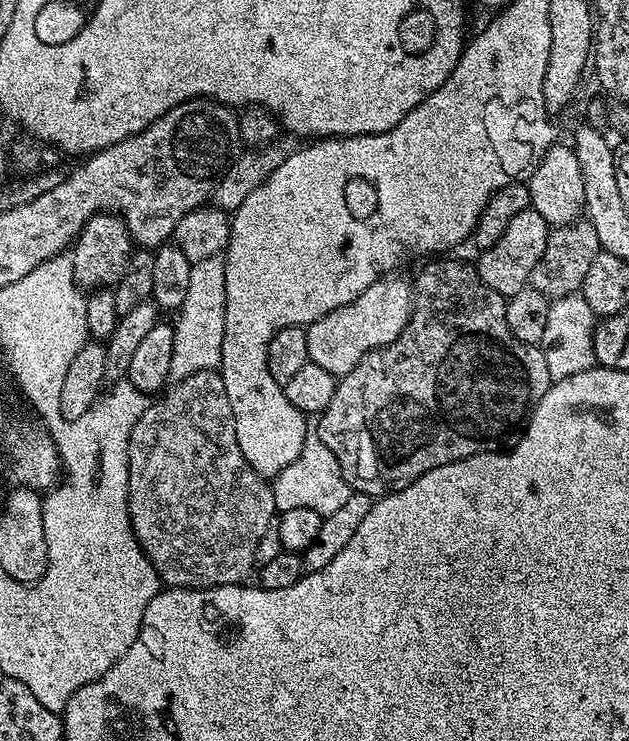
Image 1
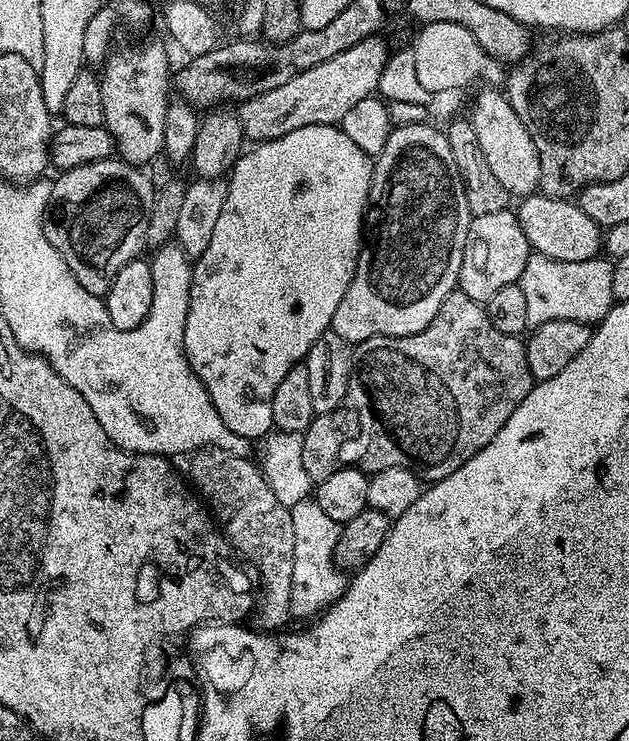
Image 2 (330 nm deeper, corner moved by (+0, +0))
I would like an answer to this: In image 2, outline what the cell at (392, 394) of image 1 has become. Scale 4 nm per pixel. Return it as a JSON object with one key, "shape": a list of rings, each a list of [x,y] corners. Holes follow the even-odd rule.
{"shape":[[[459,290],[451,292],[442,302],[438,314],[434,314],[434,318],[430,322],[430,326],[426,326],[426,330],[409,336],[375,336],[369,340],[363,340],[352,350],[352,369],[350,370],[350,382],[346,386],[346,398],[342,398],[342,402],[334,410],[316,416],[304,432],[303,469],[309,474],[313,485],[320,484],[326,478],[330,478],[330,474],[343,468],[360,468],[363,472],[371,474],[390,470],[390,466],[398,466],[399,468],[409,468],[424,482],[435,482],[454,474],[454,470],[458,470],[458,466],[462,466],[467,460],[474,458],[474,454],[478,454],[478,450],[482,450],[482,446],[486,446],[492,441],[494,434],[498,434],[498,430],[502,430],[502,426],[506,426],[506,418],[510,418],[510,414],[514,414],[514,410],[518,410],[518,402],[522,402],[522,398],[526,398],[526,394],[530,394],[534,381],[526,362],[524,345],[525,341],[521,337],[502,334],[502,330],[496,329],[490,322],[490,318],[486,318],[483,303],[470,298],[465,292]]]}

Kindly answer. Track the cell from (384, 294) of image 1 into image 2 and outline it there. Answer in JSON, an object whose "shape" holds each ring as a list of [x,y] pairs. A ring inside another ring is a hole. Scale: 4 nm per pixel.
{"shape":[[[428,124],[393,127],[372,166],[360,257],[354,278],[346,286],[338,310],[334,310],[331,331],[355,346],[375,336],[409,336],[426,330],[442,302],[457,287],[472,218],[447,135]]]}

